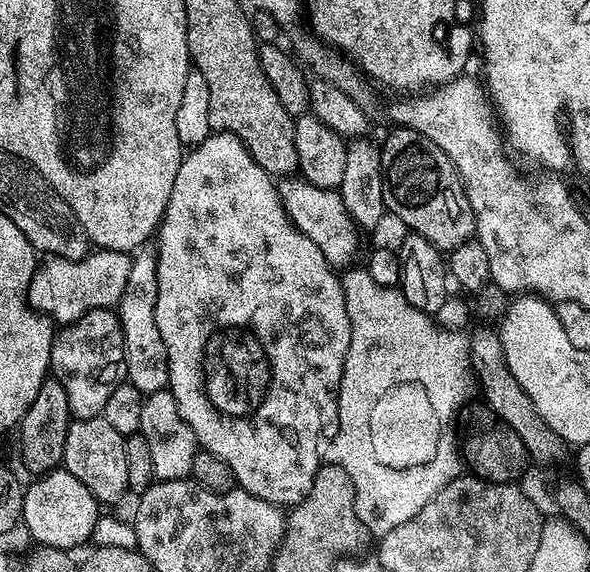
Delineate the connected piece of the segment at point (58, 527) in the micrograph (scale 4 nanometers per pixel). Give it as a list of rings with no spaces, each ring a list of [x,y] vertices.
[[[64,467],[49,470],[48,473],[33,479],[33,482],[24,486],[25,498],[23,499],[23,511],[21,520],[23,529],[26,529],[31,536],[38,542],[38,546],[46,549],[63,549],[66,551],[76,550],[76,545],[81,545],[84,541],[88,542],[93,536],[93,529],[99,516],[99,503],[75,475],[71,475]]]

